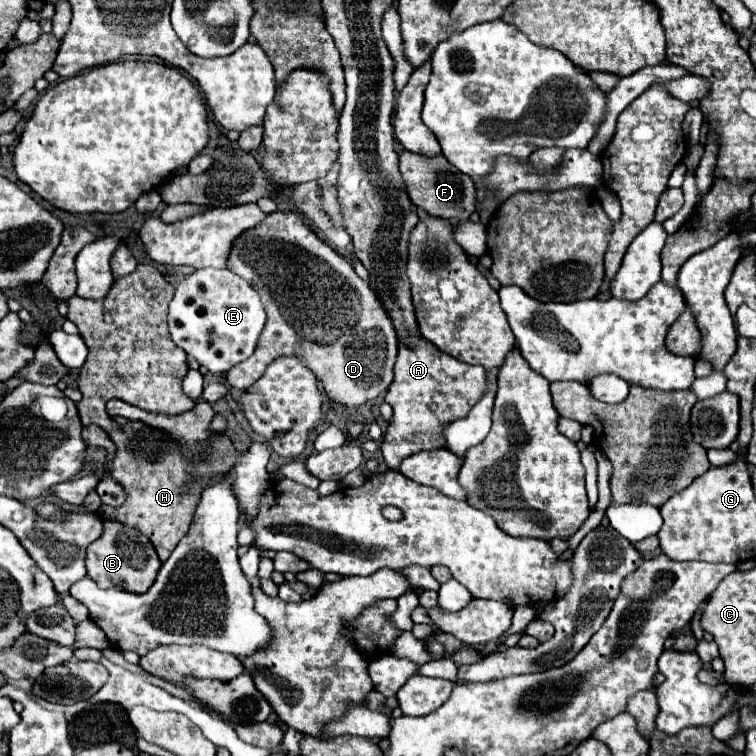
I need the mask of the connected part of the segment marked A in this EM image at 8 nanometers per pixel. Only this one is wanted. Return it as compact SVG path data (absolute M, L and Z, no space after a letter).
M418 337L414 345L402 345L398 343L398 359L394 365L394 381L386 391L386 401L394 409L394 419L388 425L388 431L382 441L382 455L388 469L398 469L400 461L408 455L430 451L442 447L442 425L448 425L450 421L462 419L468 415L468 411L474 407L474 403L484 395L486 391L486 369L480 365L468 365L462 361L456 361L454 357L442 353L432 345L430 341Z

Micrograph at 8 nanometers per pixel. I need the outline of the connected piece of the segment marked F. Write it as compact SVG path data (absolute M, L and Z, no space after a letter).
M400 151L400 171L408 185L408 195L412 203L420 209L424 209L430 215L438 215L442 219L452 221L468 221L470 215L476 211L476 187L474 181L460 173L444 155L438 157L424 157L410 151Z

